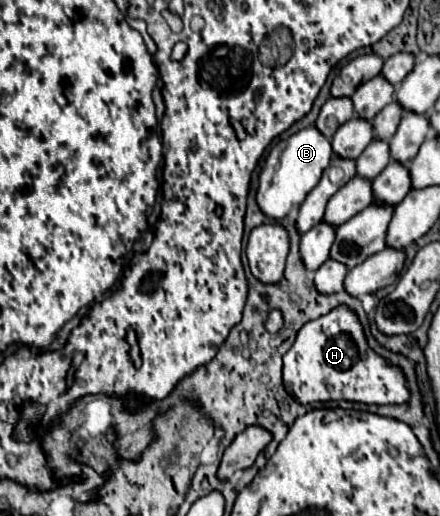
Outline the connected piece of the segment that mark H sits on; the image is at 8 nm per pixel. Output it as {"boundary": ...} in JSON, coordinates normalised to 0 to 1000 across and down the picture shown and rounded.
{"boundary":[[[784,591],[684,634],[666,672],[643,688],[643,746],[684,785],[775,773],[830,785],[930,777],[911,715],[880,707],[870,692],[834,669],[811,610]]]}

